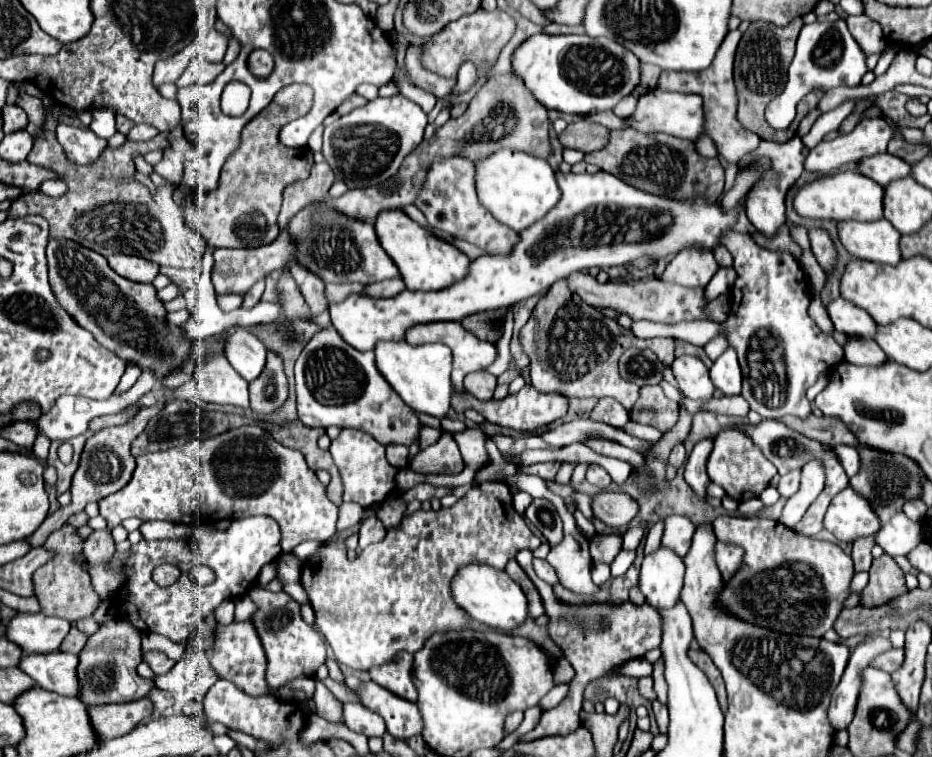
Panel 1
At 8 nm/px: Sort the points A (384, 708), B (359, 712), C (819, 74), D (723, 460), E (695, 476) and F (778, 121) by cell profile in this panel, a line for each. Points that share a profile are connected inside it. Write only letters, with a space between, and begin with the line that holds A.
A
B
C F
D
E

